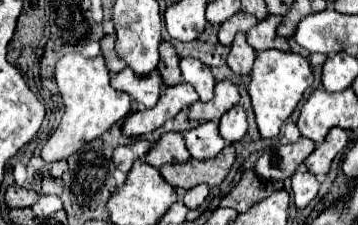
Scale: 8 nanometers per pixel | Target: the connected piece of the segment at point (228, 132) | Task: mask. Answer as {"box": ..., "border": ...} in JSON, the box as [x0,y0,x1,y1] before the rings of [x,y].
{"box":[219,105,247,143],"border":[[[235,105],[233,109],[229,109],[223,117],[221,117],[221,123],[219,123],[219,131],[221,131],[221,137],[225,139],[225,143],[235,143],[239,141],[245,133],[247,133],[247,115],[243,111],[241,105]]]}

